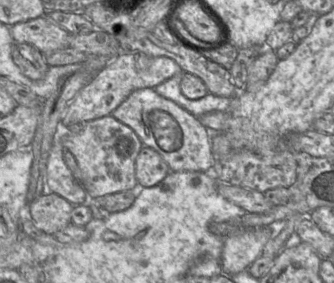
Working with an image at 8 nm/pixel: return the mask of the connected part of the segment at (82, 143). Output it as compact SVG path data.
M111 115L84 123L79 134L65 134L61 143L75 157L81 173L81 184L90 200L132 190L138 184L135 161L143 144L129 126Z

